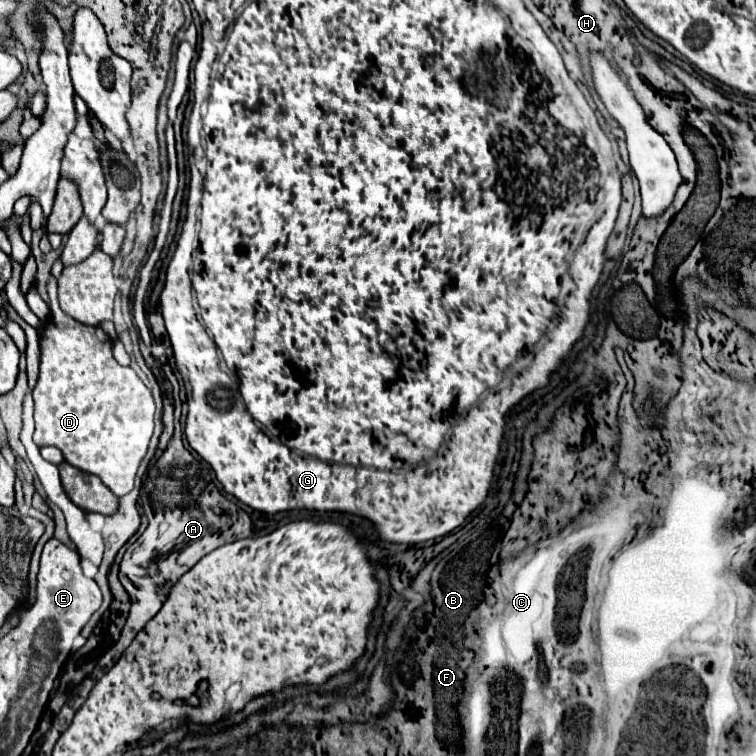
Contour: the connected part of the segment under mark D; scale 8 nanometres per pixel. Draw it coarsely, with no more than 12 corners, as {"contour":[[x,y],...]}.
{"contour":[[47,285],[39,447],[133,489],[155,403]]}

